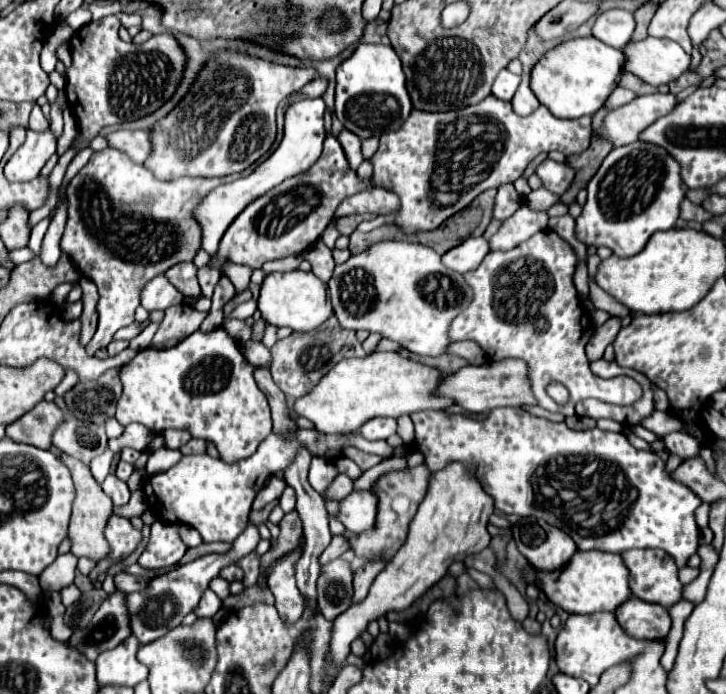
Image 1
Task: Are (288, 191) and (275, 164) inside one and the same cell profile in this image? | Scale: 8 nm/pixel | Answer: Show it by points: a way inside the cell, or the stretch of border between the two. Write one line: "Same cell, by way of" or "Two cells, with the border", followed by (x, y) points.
Two cells, with the border (239, 215), (248, 205), (253, 204), (262, 195), (269, 193), (274, 187), (281, 185), (286, 179), (311, 169), (320, 158), (325, 141)

